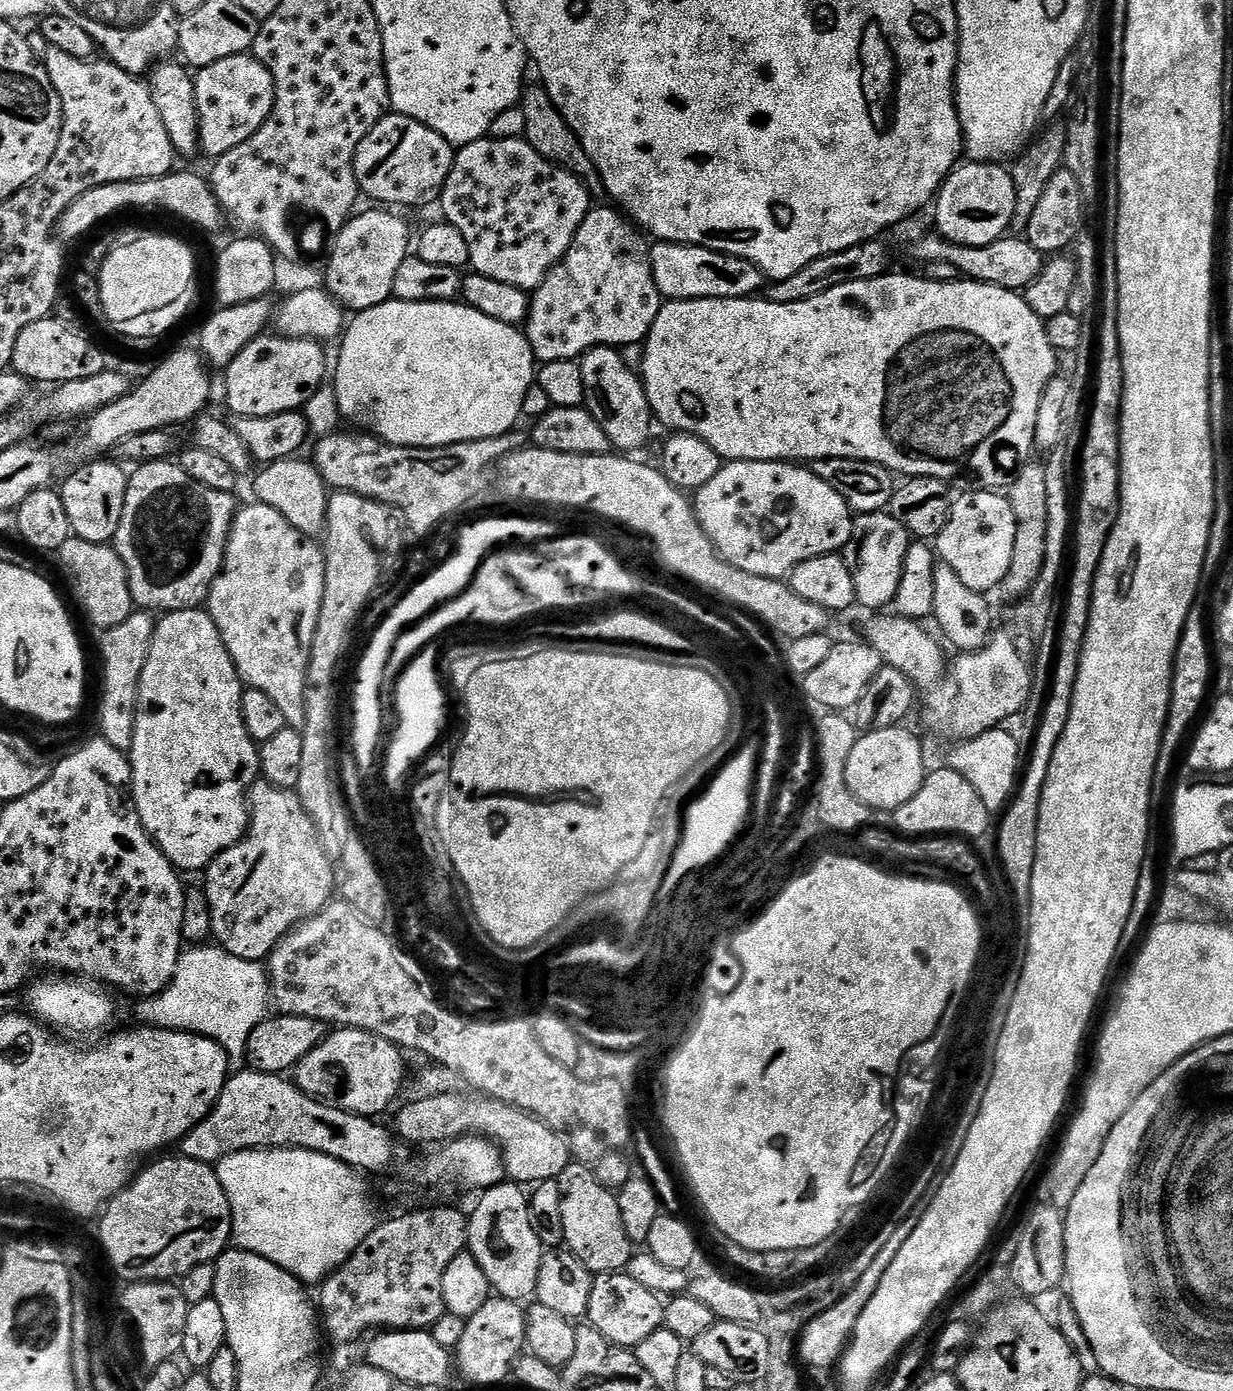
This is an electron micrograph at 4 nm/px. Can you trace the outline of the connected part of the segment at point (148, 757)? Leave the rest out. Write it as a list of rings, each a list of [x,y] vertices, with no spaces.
[[[187,608],[181,612],[169,612],[156,625],[156,633],[152,635],[150,654],[144,663],[144,673],[140,675],[138,686],[138,698],[136,699],[136,722],[134,724],[134,742],[130,749],[130,763],[132,766],[132,782],[130,795],[137,814],[144,824],[148,835],[156,841],[166,858],[181,873],[196,872],[204,868],[219,852],[232,848],[247,833],[250,828],[250,800],[249,792],[253,784],[257,783],[260,771],[260,750],[256,741],[250,738],[250,734],[244,725],[242,718],[242,698],[245,685],[239,674],[236,673],[234,662],[222,642],[220,632],[216,629],[216,623],[207,610],[200,608]]]

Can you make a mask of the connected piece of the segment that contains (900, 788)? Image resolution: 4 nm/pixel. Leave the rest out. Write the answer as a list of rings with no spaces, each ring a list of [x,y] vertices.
[[[900,726],[879,728],[873,732],[865,731],[857,739],[846,762],[846,786],[864,804],[876,806],[883,796],[888,796],[889,809],[895,810],[924,784],[924,752],[919,742],[904,730]]]

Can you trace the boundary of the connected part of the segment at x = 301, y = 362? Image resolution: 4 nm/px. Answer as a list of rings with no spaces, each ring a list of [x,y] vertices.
[[[261,333],[250,341],[230,362],[226,370],[228,376],[224,380],[224,388],[228,391],[228,408],[232,411],[233,417],[238,416],[258,416],[268,417],[270,414],[293,412],[303,409],[308,400],[315,394],[325,380],[326,358],[323,348],[317,341],[309,341],[301,337],[287,337],[283,334]]]

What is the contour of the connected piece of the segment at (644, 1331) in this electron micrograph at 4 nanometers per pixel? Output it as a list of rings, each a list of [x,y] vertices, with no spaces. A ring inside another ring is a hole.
[[[623,1271],[601,1272],[592,1282],[586,1320],[610,1342],[634,1350],[654,1330],[664,1327],[664,1305],[665,1301],[657,1293],[646,1290],[642,1282],[634,1282]]]

